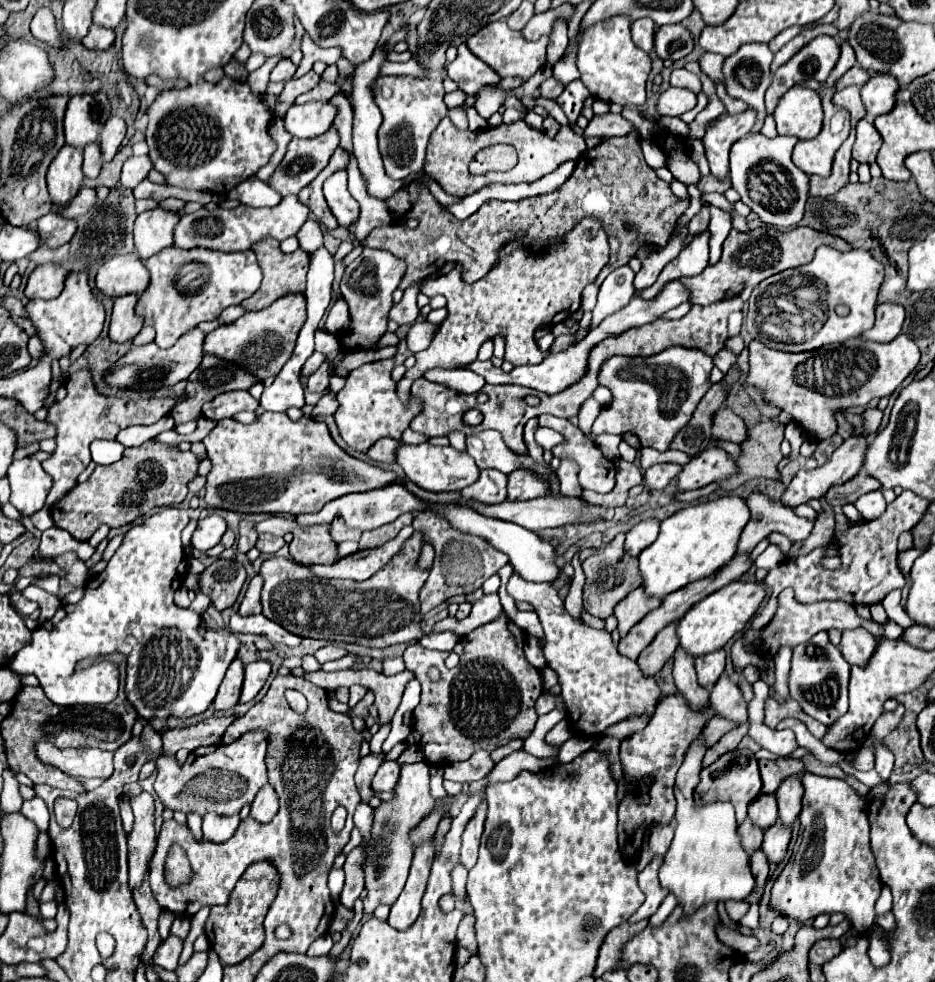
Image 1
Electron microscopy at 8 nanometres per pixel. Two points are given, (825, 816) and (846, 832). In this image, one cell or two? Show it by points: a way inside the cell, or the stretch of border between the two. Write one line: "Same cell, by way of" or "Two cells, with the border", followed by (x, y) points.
Same cell, by way of (835, 826)

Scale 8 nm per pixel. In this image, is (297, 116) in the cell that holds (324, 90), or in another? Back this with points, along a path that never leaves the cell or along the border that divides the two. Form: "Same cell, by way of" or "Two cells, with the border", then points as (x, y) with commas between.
Two cells, with the border (295, 104), (301, 105), (305, 104), (305, 102), (319, 100), (330, 101)

